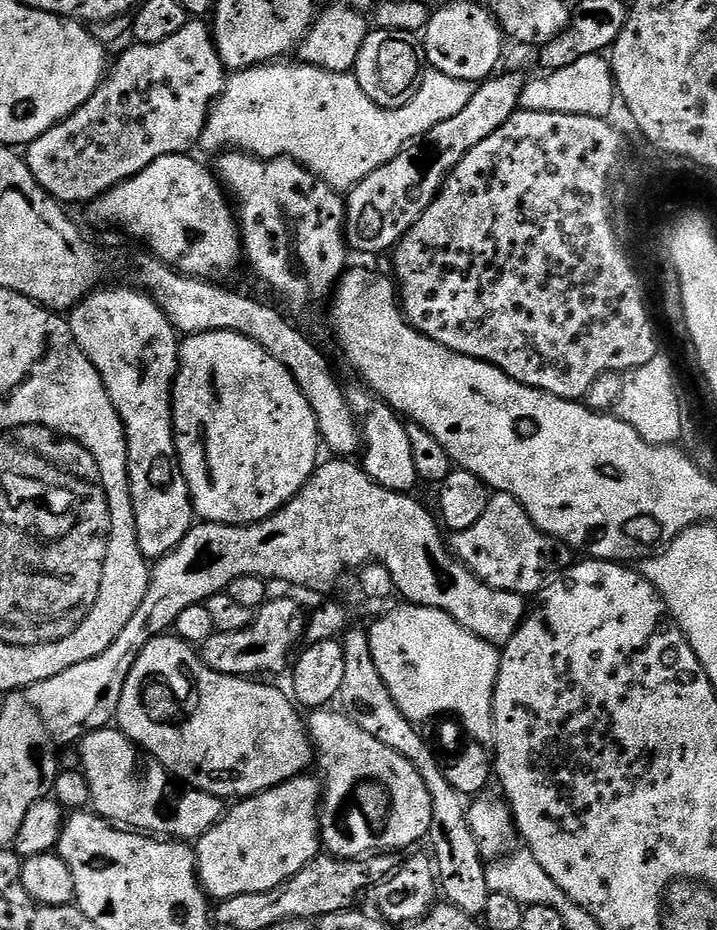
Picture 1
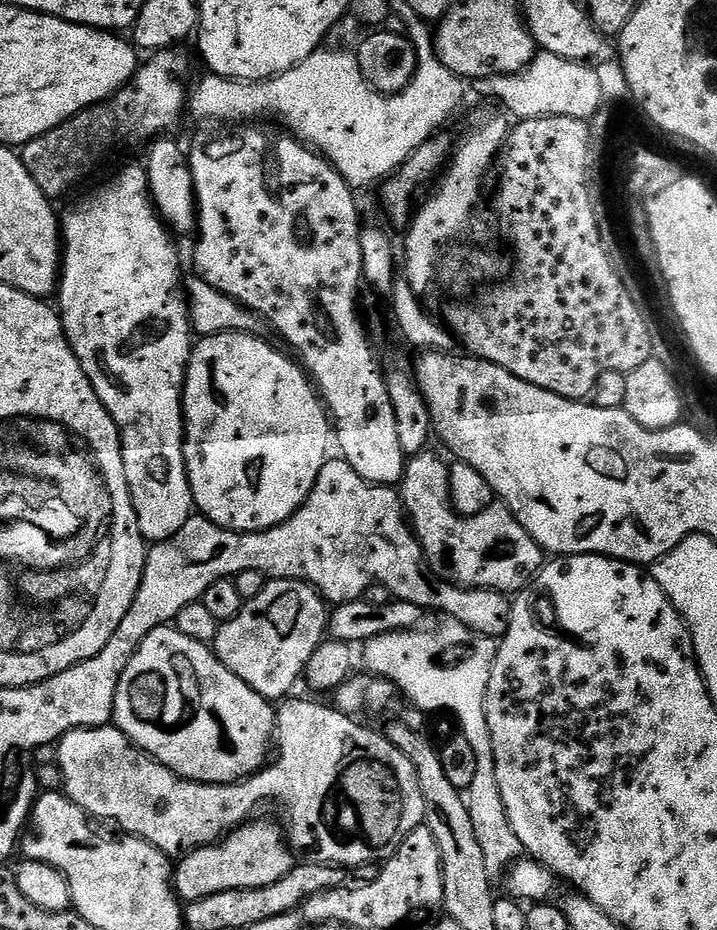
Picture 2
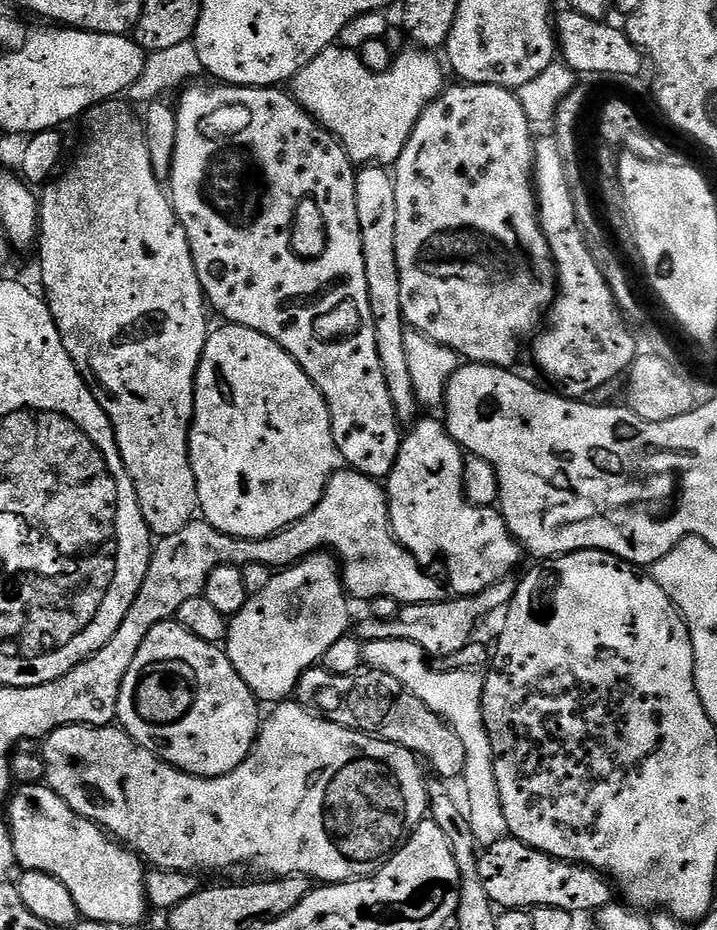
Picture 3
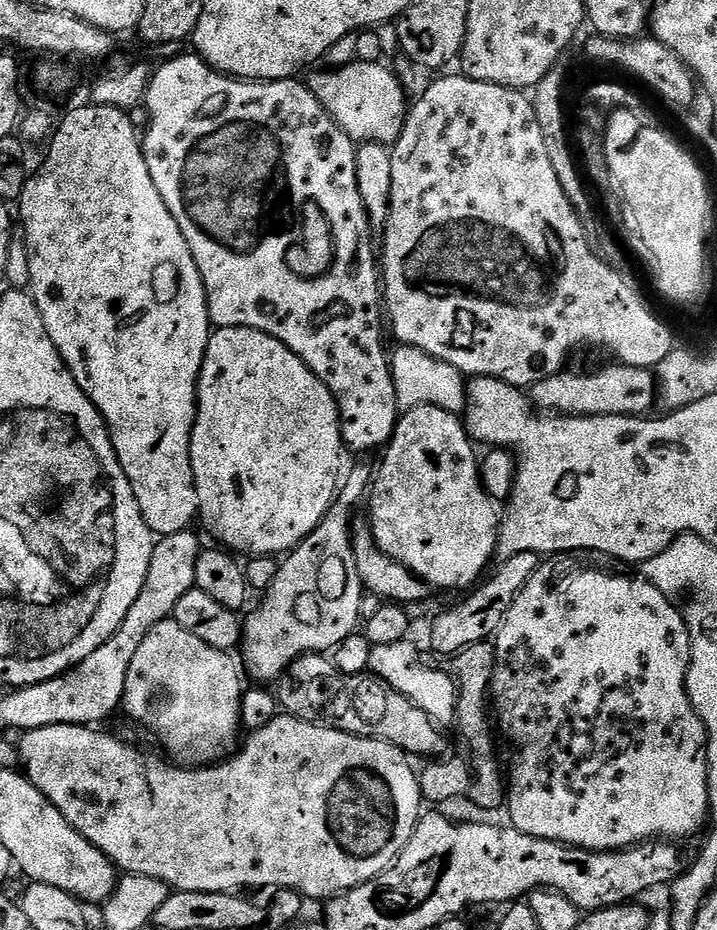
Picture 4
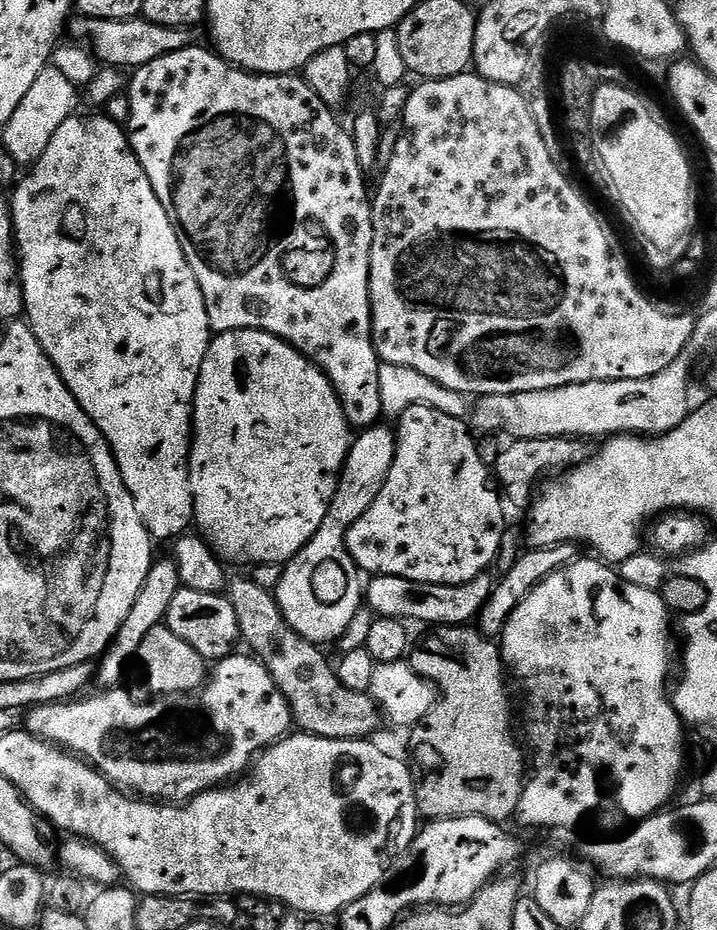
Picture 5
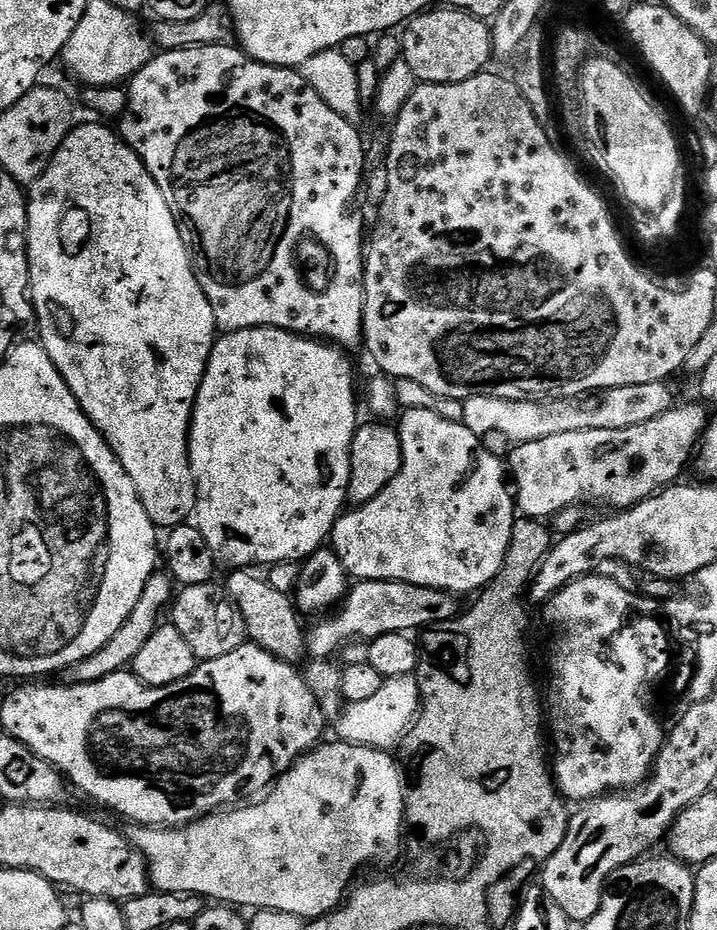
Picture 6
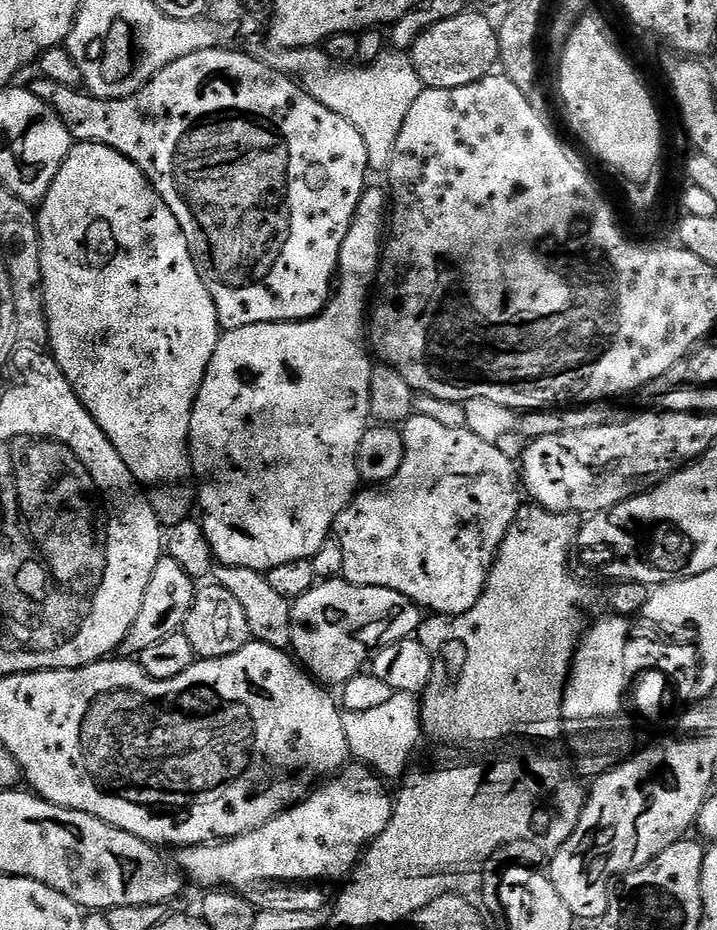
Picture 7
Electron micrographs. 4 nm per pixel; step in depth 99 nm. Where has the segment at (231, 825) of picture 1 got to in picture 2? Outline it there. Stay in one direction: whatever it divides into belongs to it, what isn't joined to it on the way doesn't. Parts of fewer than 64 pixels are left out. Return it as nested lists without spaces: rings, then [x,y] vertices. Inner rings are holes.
[[[253,818],[247,824],[233,828],[223,840],[207,844],[192,852],[185,852],[175,861],[172,886],[181,901],[193,904],[210,894],[226,890],[274,886],[278,878],[286,878],[294,866],[294,853],[286,839],[286,832],[272,820]]]

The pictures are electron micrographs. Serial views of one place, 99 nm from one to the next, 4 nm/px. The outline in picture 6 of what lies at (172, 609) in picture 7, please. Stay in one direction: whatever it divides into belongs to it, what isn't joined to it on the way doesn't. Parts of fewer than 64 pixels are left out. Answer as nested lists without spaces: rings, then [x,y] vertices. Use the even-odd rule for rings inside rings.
[[[157,570],[152,573],[150,579],[146,582],[146,590],[142,590],[142,598],[138,598],[138,606],[130,610],[130,618],[118,626],[118,634],[102,646],[102,650],[94,650],[90,658],[82,658],[82,662],[74,662],[69,668],[65,668],[62,673],[63,683],[66,684],[85,684],[86,682],[98,682],[110,674],[127,669],[135,660],[138,650],[150,642],[150,638],[156,629],[161,627],[162,620],[160,615],[165,615],[166,609],[171,605],[174,599],[174,581],[167,571]]]

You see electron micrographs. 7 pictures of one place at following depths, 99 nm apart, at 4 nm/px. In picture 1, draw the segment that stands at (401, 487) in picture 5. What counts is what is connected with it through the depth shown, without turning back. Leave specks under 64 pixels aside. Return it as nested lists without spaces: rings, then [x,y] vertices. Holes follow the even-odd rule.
[[[509,492],[489,495],[482,518],[478,518],[478,522],[474,522],[468,530],[453,532],[450,536],[452,555],[461,560],[479,580],[492,588],[516,592],[525,598],[539,592],[548,579],[548,555],[552,547],[552,537],[534,526],[524,507]]]

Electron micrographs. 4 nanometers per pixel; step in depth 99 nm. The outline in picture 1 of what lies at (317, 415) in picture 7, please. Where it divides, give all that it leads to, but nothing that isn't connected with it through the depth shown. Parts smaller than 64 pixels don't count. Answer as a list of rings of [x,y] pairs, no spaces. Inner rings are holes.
[[[202,332],[197,336],[183,337],[178,349],[176,376],[172,381],[172,434],[176,437],[176,459],[192,499],[193,513],[201,521],[210,524],[257,524],[260,520],[268,519],[297,496],[318,467],[316,455],[322,452],[322,441],[314,410],[310,410],[310,402],[306,402],[302,390],[298,390],[298,382],[294,382],[290,370],[286,370],[286,366],[282,366],[278,358],[270,358],[270,354],[266,354],[266,350],[258,346],[258,342],[250,342],[250,338],[242,334]]]

